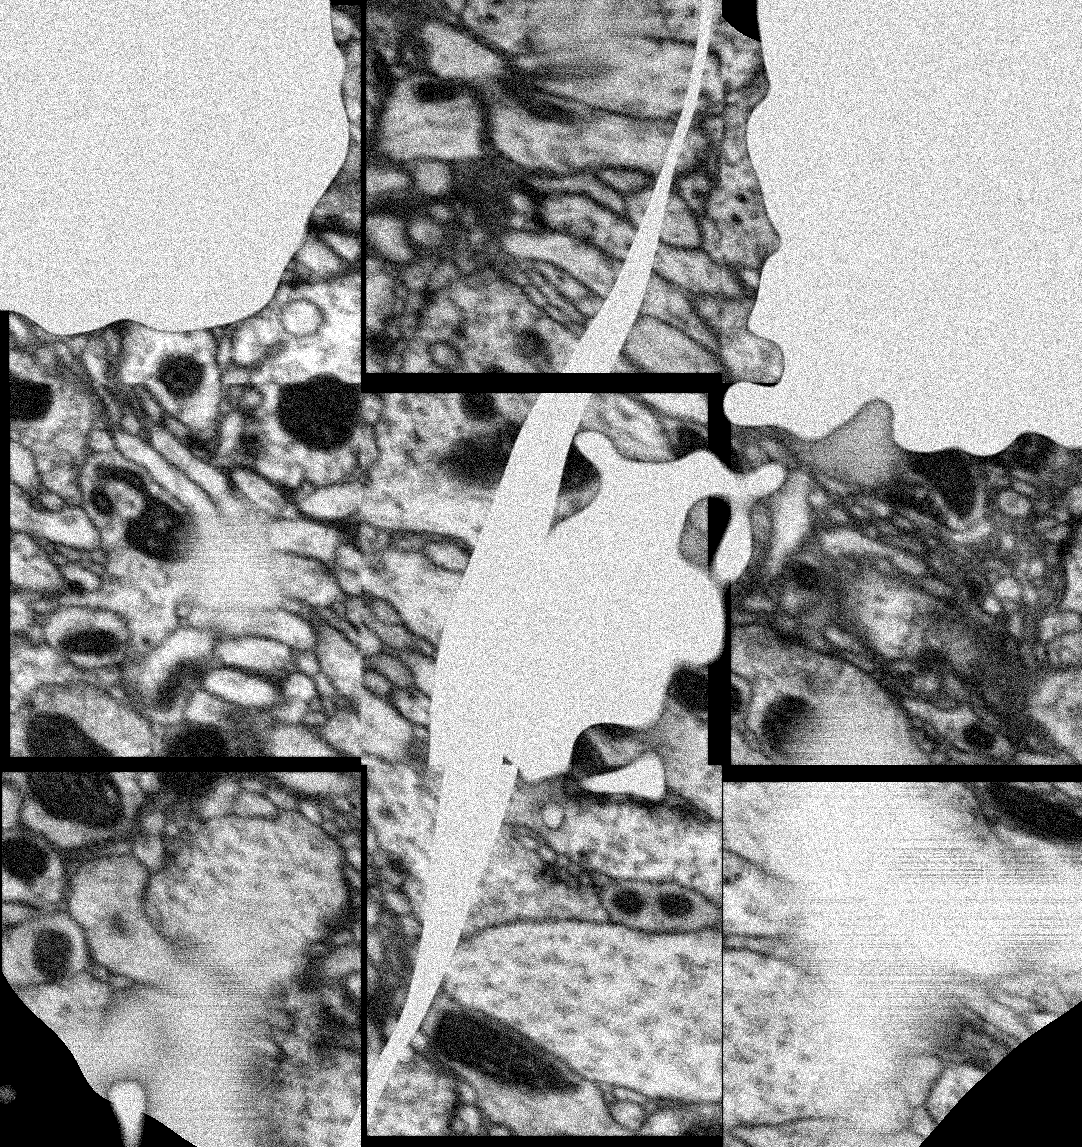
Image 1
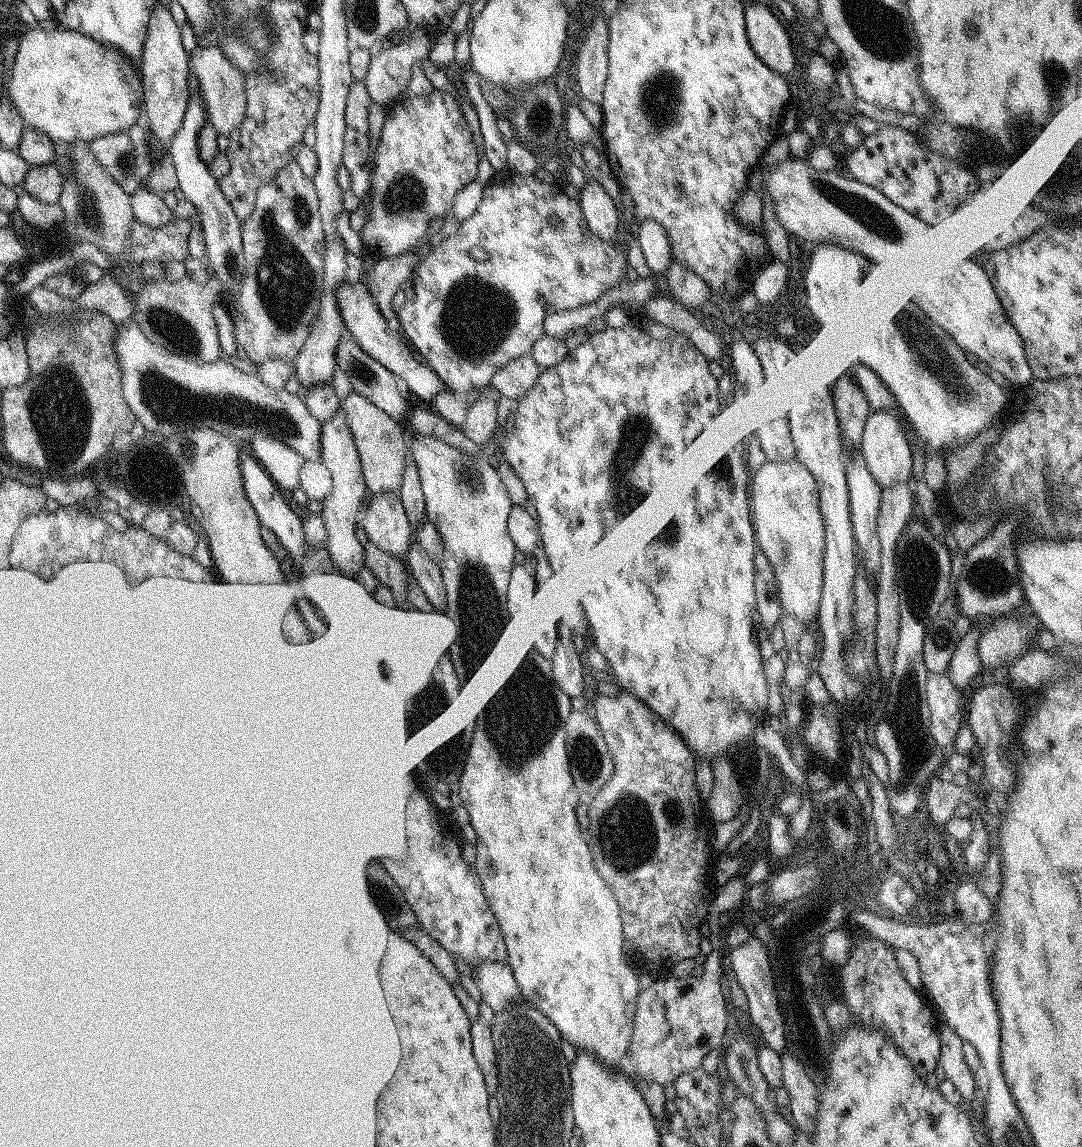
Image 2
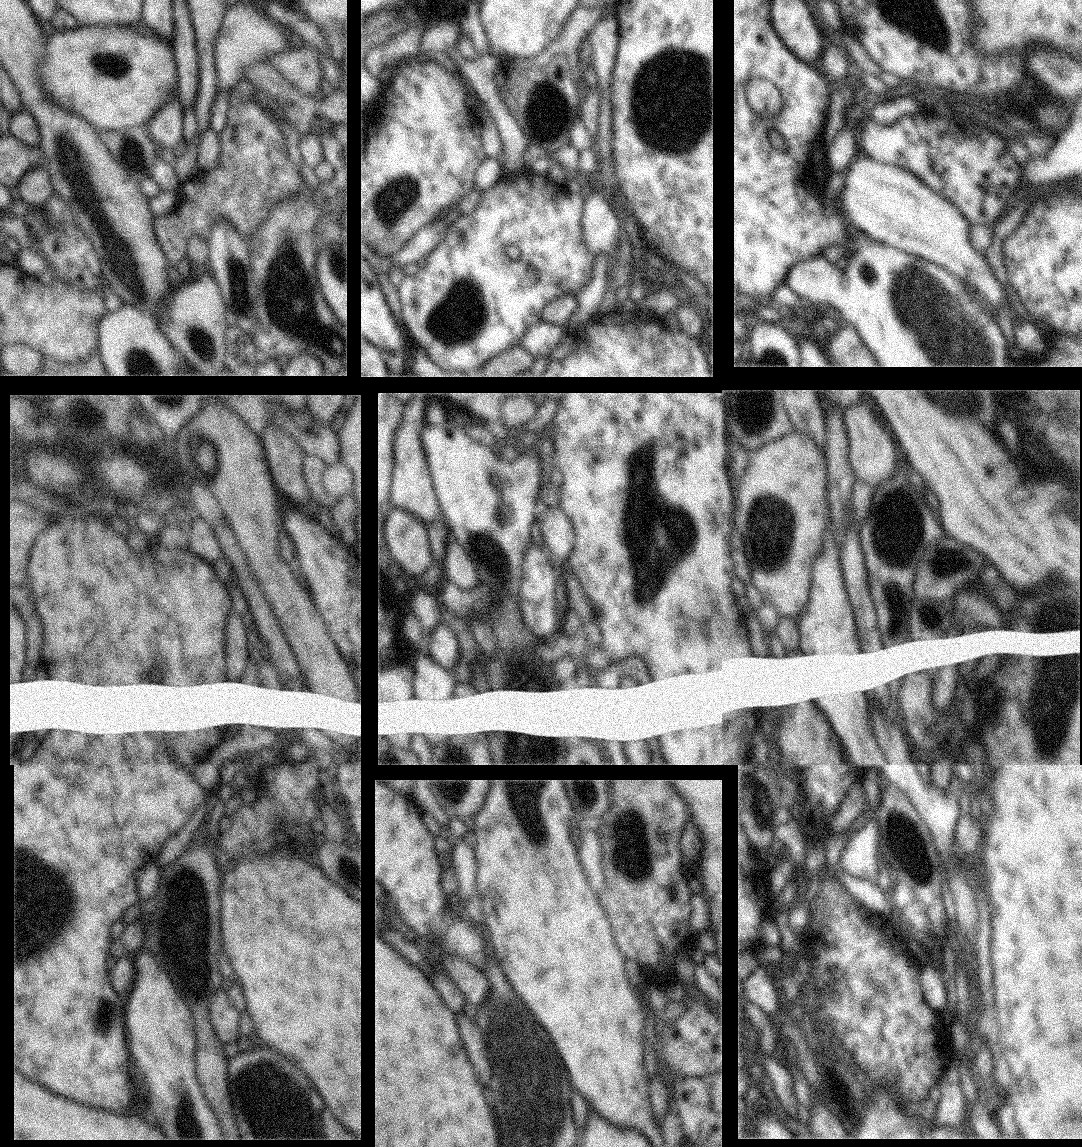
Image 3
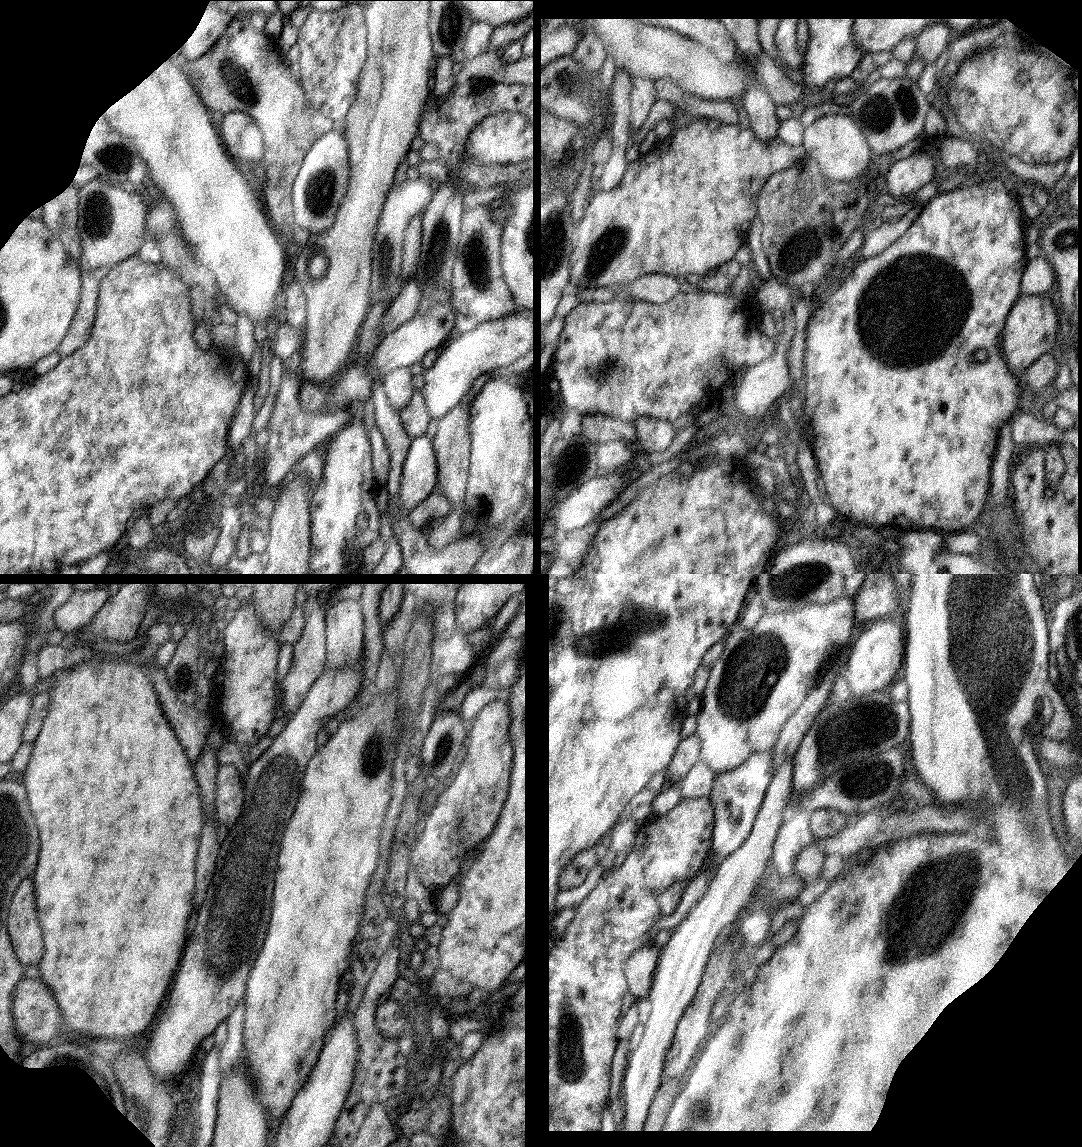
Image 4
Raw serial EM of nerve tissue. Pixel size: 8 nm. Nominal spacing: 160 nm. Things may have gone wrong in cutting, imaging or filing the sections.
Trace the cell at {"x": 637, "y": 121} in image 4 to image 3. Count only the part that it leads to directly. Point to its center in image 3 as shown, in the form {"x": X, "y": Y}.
{"x": 301, "y": 68}

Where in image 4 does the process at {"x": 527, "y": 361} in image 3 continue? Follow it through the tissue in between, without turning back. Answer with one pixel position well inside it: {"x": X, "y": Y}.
{"x": 597, "y": 429}

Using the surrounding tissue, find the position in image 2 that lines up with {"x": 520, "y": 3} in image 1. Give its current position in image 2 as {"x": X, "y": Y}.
{"x": 911, "y": 158}

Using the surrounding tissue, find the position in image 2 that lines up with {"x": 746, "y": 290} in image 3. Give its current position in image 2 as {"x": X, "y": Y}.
{"x": 725, "y": 310}

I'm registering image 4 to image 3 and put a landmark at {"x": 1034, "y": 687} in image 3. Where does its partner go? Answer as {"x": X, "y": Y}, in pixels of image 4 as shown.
{"x": 894, "y": 924}

